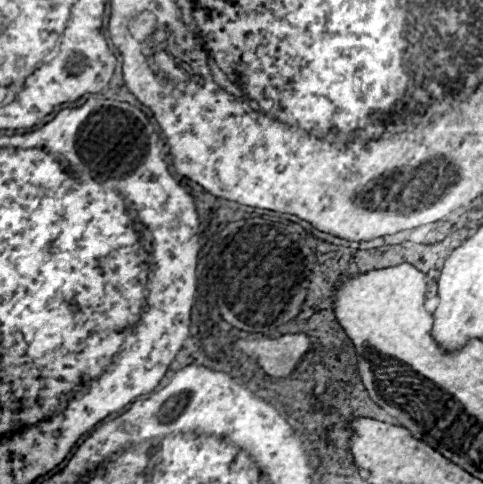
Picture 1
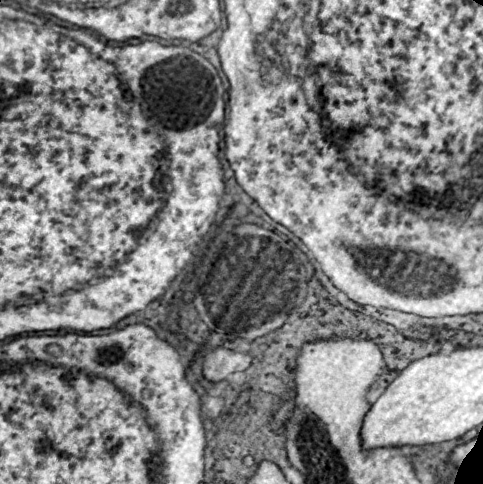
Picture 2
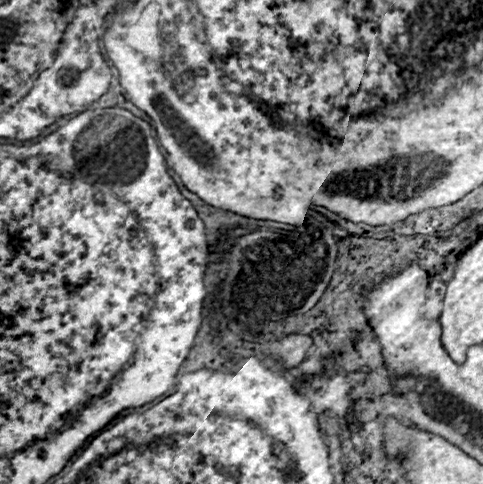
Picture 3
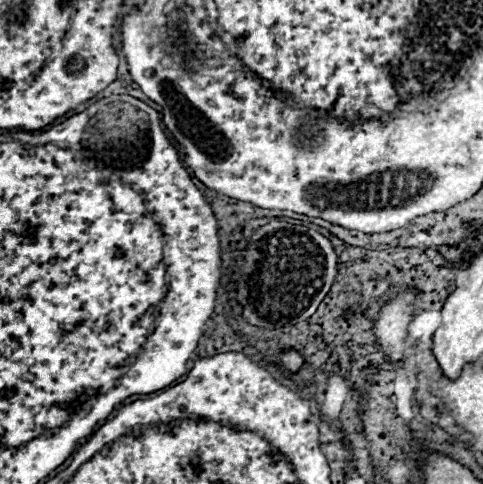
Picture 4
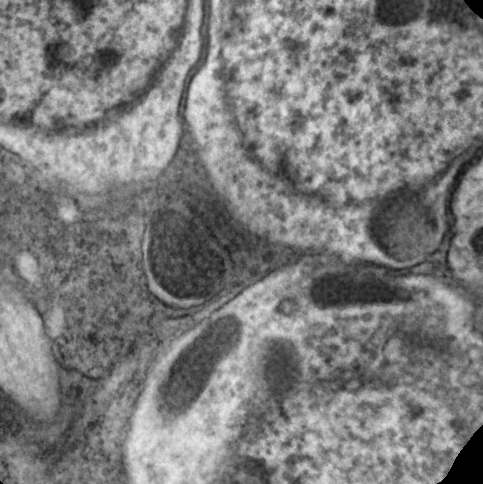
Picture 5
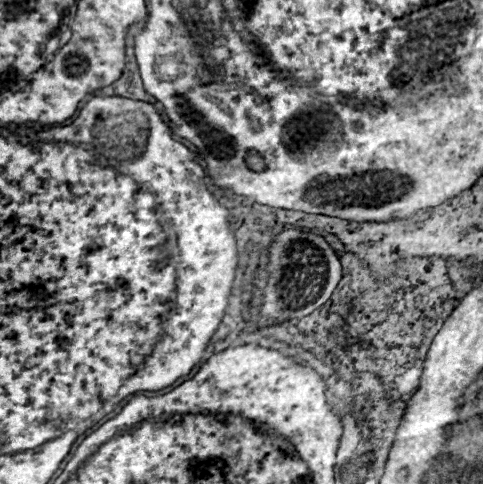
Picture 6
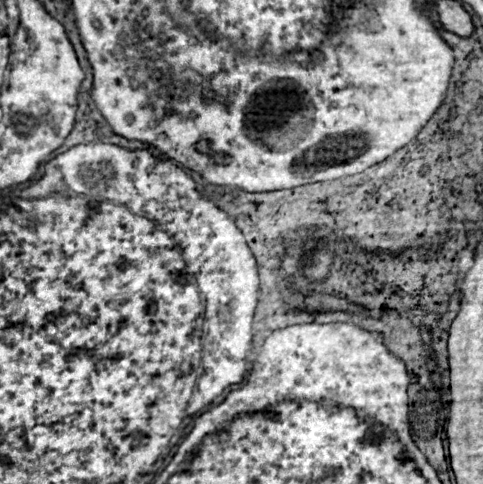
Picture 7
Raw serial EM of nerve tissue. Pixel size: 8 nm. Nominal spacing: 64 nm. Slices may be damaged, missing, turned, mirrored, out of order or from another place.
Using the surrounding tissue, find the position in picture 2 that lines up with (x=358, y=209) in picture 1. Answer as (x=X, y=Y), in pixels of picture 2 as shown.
(x=360, y=269)

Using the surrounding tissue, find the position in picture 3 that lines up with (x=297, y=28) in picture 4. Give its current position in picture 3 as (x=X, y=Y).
(x=291, y=39)

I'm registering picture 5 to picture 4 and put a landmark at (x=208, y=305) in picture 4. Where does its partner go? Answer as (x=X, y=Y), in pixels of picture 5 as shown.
(x=218, y=175)

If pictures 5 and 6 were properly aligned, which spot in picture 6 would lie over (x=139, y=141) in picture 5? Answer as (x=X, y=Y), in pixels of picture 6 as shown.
(x=238, y=386)

